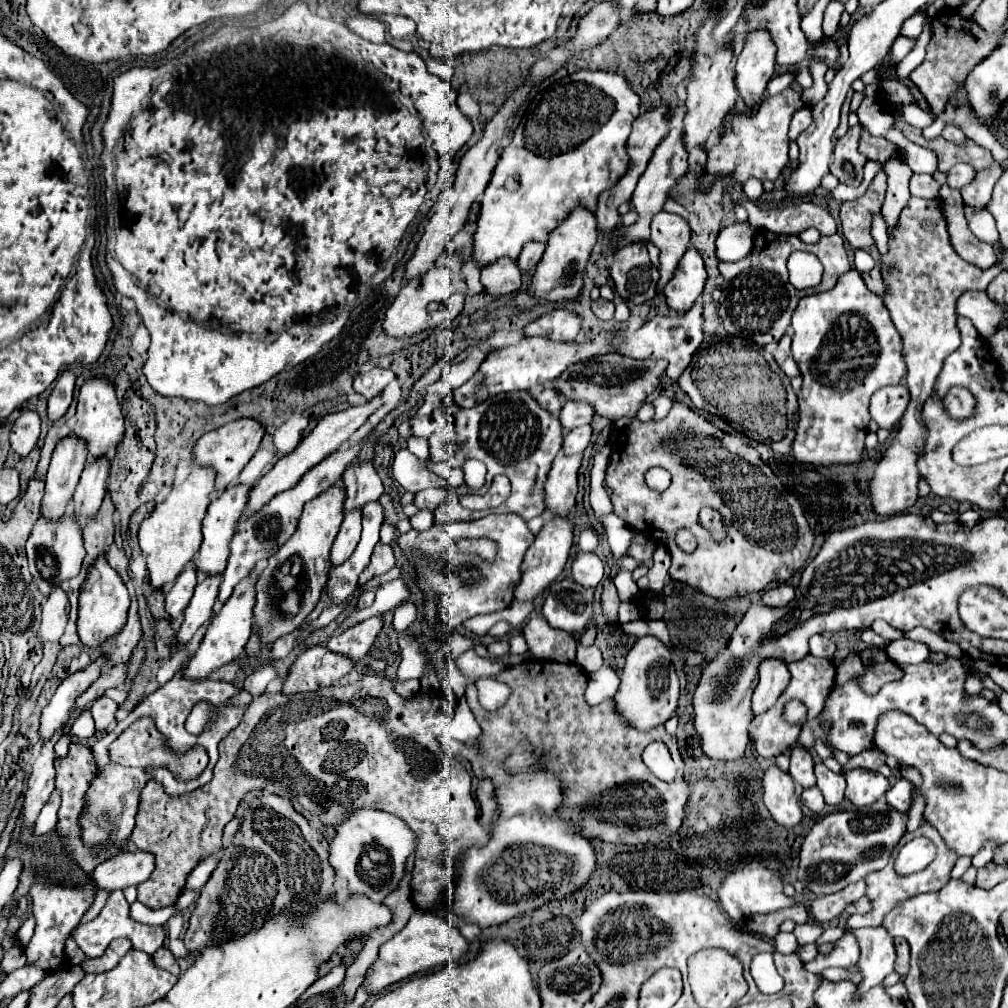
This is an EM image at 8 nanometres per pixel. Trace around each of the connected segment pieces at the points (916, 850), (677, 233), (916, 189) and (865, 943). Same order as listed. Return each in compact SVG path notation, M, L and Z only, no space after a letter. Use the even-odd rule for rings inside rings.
M918 837L906 843L896 859L896 871L900 875L916 873L927 867L934 860L934 847L928 839Z
M666 211L654 215L650 241L660 249L658 291L662 291L662 287L668 283L684 251L690 247L690 235L692 235L690 225L680 215L666 213Z
M912 175L910 181L910 193L924 199L934 199L938 195L938 183L932 179L932 175Z
M866 927L862 931L854 929L854 935L862 951L860 971L864 975L864 981L860 983L860 991L868 991L870 987L880 985L882 979L894 971L894 939L886 931L886 927Z

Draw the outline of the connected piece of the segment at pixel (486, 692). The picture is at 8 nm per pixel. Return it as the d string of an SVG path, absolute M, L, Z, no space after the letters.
M478 677L472 683L478 687L480 705L484 705L484 709L496 709L504 705L510 695L510 687L506 687L504 683L498 683L494 677Z

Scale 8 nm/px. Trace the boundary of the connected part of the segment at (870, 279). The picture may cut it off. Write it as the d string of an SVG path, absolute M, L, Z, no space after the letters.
M874 267L870 273L866 273L862 277L866 279L864 283L868 285L868 289L874 291L878 297L884 297L888 293L888 289L884 289L884 279L882 279L882 273L880 273L880 267Z

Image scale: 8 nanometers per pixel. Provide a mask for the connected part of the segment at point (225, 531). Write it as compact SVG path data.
M232 483L228 489L222 491L222 495L218 495L216 501L210 503L208 507L208 513L206 513L206 519L202 523L202 535L204 535L204 541L202 541L202 547L200 547L200 555L198 555L198 561L196 561L196 569L198 571L206 571L206 573L222 573L224 567L226 567L226 559L228 559L228 543L234 535L234 527L244 511L244 505L248 501L248 493L250 493L252 485L246 485L246 483Z

